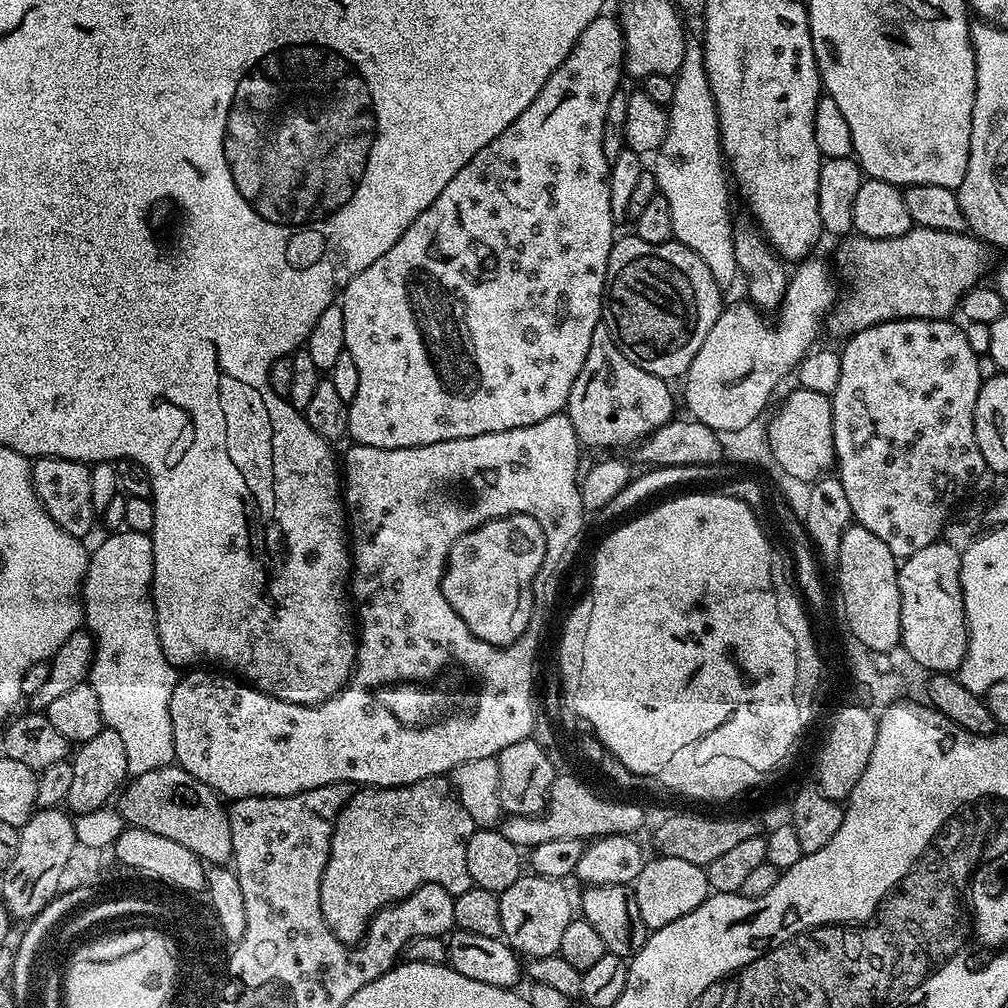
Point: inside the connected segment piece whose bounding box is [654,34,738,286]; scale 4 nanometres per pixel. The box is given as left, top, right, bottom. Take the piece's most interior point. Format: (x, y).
(690, 168)

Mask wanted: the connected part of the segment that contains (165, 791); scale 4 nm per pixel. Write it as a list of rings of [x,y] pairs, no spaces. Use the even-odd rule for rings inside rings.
[[[169,766],[133,776],[119,800],[120,812],[131,827],[145,828],[179,842],[208,866],[224,866],[232,860],[232,830],[225,801],[209,784],[194,778],[184,768]]]

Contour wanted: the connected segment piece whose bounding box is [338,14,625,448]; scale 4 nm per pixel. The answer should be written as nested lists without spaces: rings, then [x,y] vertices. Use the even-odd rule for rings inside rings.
[[[601,14],[598,18],[594,18],[594,22],[590,22],[590,26],[586,26],[586,30],[582,30],[582,34],[578,34],[578,42],[574,42],[566,62],[562,62],[562,66],[558,66],[558,70],[554,70],[554,74],[550,74],[546,86],[542,86],[542,90],[538,90],[538,98],[534,98],[534,102],[530,102],[530,106],[526,106],[526,110],[522,110],[522,114],[518,114],[518,118],[514,118],[514,122],[510,126],[506,126],[506,130],[502,130],[502,134],[498,134],[498,138],[494,138],[494,142],[490,142],[482,150],[478,150],[478,154],[474,154],[474,158],[470,158],[470,162],[466,162],[466,166],[462,166],[462,170],[458,170],[458,174],[454,174],[454,178],[450,178],[446,190],[442,190],[442,194],[438,194],[438,198],[434,198],[434,202],[425,212],[418,214],[418,218],[414,218],[414,222],[406,230],[406,234],[402,234],[402,238],[398,238],[398,242],[394,242],[394,246],[390,246],[390,250],[386,250],[386,254],[382,254],[382,258],[378,258],[378,262],[366,266],[366,270],[362,270],[345,286],[338,303],[342,306],[342,319],[346,321],[344,350],[350,354],[350,358],[354,358],[354,366],[358,366],[358,394],[354,394],[354,398],[348,406],[348,436],[355,443],[375,448],[417,448],[419,444],[433,444],[443,440],[470,438],[487,432],[501,432],[522,426],[534,426],[534,422],[542,422],[542,418],[550,418],[567,409],[570,386],[574,386],[574,378],[578,378],[578,370],[582,370],[582,362],[586,362],[586,354],[590,351],[594,330],[602,322],[604,283],[606,282],[610,250],[614,243],[614,235],[612,236],[614,217],[610,210],[610,182],[608,181],[610,161],[602,150],[602,130],[606,126],[606,110],[610,106],[610,98],[614,98],[614,94],[621,87],[620,76],[625,75],[624,31],[620,28],[619,19],[615,15],[608,15]]]

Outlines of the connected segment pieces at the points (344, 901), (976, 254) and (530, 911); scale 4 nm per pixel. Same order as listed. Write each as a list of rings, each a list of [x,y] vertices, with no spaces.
[[[443,775],[422,778],[418,782],[407,784],[406,786],[398,786],[397,788],[369,788],[364,786],[357,791],[360,792],[357,796],[356,793],[349,795],[347,806],[340,811],[336,819],[336,828],[332,832],[332,841],[330,842],[330,850],[328,851],[328,861],[320,879],[322,918],[326,918],[326,926],[330,926],[334,938],[338,938],[344,944],[353,946],[359,944],[368,932],[368,927],[372,925],[372,919],[381,910],[389,908],[392,904],[399,904],[407,896],[414,894],[414,890],[418,890],[427,884],[442,886],[450,895],[455,897],[466,894],[466,890],[473,888],[474,885],[470,878],[470,870],[466,870],[466,842],[472,836],[472,833],[476,831],[477,826],[470,818],[470,814],[466,814],[466,806],[462,806],[462,802],[456,799],[455,795],[449,791],[449,788],[449,777]]]
[[[913,227],[898,238],[866,238],[849,234],[839,241],[836,260],[840,263],[839,275],[852,280],[848,293],[837,299],[826,317],[826,328],[839,338],[847,338],[891,320],[946,320],[960,307],[960,300],[972,288],[981,283],[984,271],[992,256],[989,245],[968,232],[947,232]]]
[[[521,874],[518,882],[499,893],[503,939],[524,958],[555,956],[562,946],[562,933],[574,918],[574,900],[564,889],[564,880],[551,880],[535,874]]]

